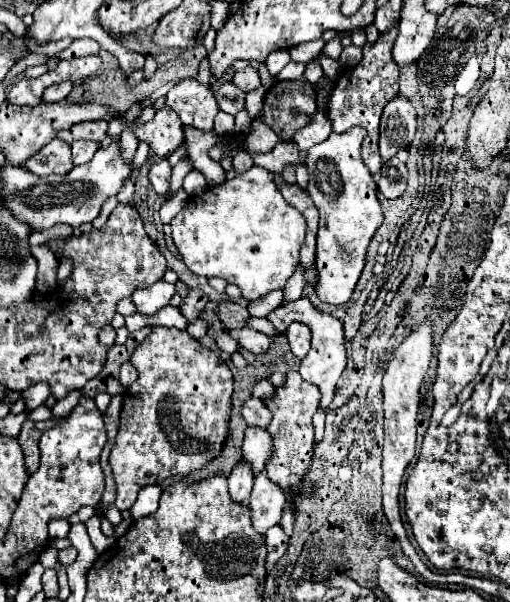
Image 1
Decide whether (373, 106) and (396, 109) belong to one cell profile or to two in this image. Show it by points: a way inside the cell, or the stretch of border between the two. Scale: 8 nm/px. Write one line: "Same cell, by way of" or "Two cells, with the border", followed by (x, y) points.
Two cells, with the border (382, 161), (378, 147), (380, 119), (387, 102), (399, 94)

